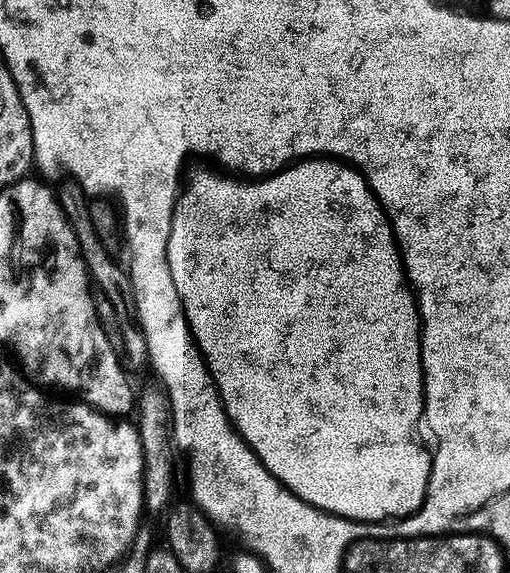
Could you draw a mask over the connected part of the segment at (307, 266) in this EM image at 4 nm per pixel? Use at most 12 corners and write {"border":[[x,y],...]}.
{"border":[[197,172],[167,262],[229,423],[334,516],[429,491],[365,177]]}

